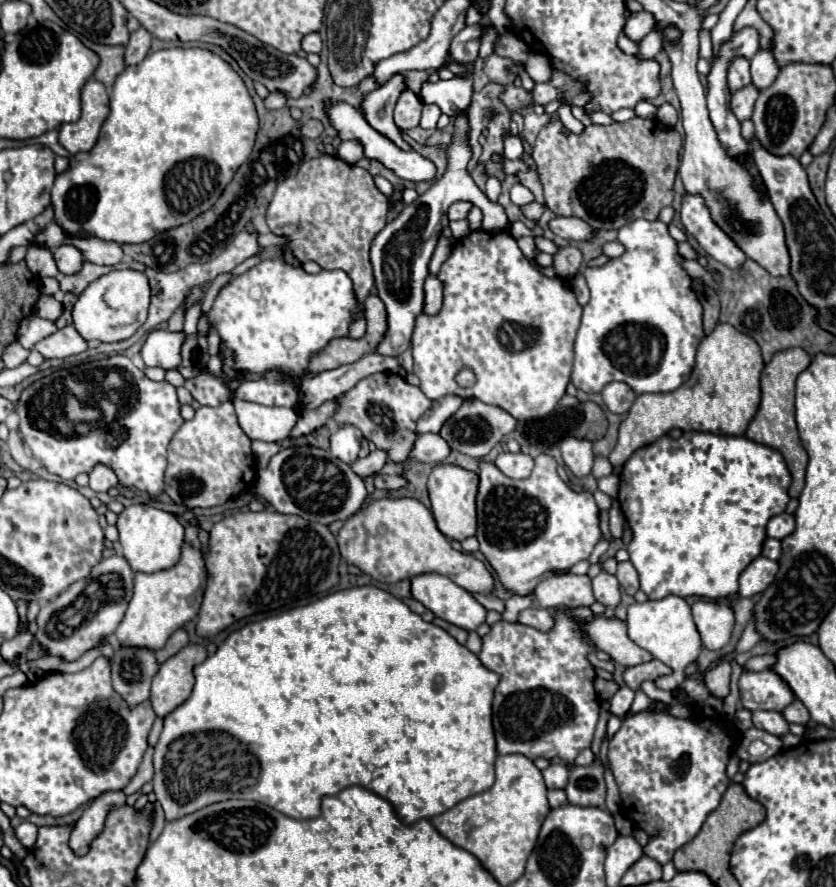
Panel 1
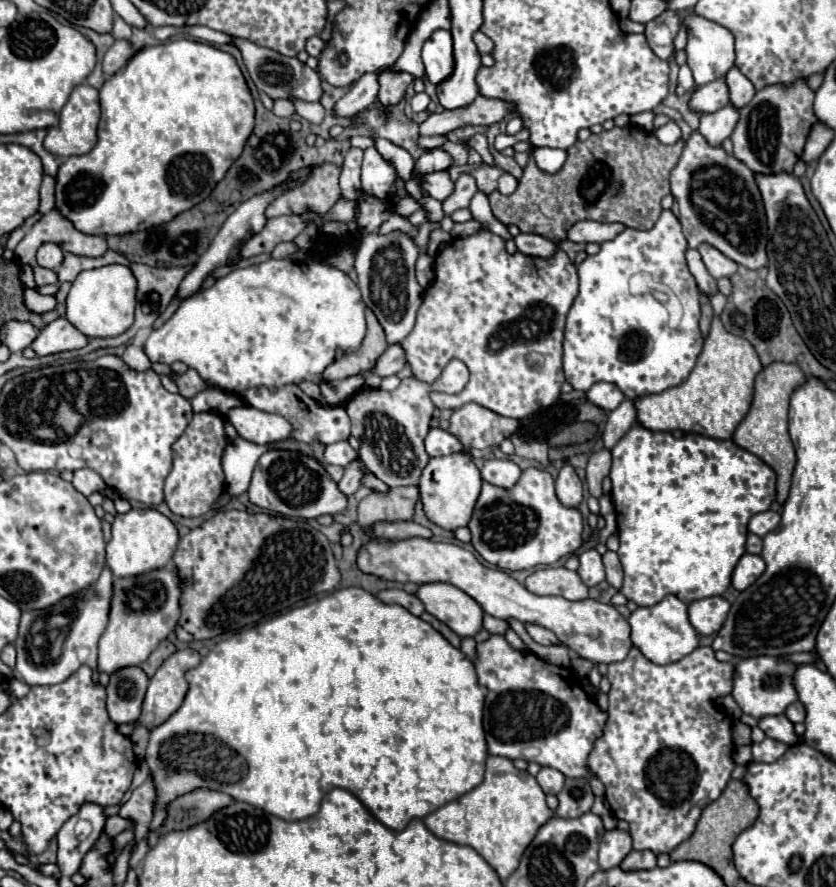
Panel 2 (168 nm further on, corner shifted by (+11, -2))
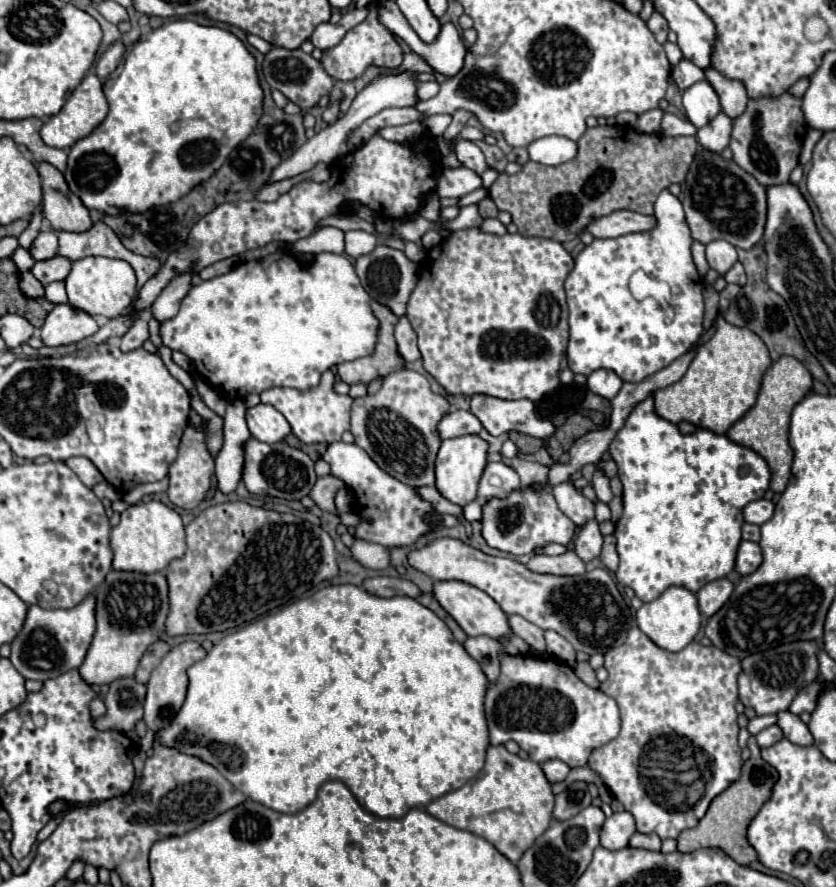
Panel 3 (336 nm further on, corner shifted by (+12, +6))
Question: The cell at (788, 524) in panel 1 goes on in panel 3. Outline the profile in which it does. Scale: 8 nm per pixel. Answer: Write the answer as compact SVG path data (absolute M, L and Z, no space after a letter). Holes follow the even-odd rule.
M754 500L744 506L744 520L750 524L764 524L772 518L774 504L770 500Z

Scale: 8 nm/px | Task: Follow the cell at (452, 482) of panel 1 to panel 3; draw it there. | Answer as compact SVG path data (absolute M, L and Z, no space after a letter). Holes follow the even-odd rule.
M476 434L442 440L442 446L436 458L436 488L440 490L440 494L460 506L466 506L468 502L472 502L476 498L478 482L488 462L486 456L488 456L488 442Z

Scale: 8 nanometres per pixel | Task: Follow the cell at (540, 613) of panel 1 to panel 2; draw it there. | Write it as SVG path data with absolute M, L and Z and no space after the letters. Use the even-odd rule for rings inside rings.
M525 624L529 636L537 642L537 644L543 644L543 646L549 646L549 644L557 644L557 636L551 632L551 630L545 630L543 626L537 626L537 624Z

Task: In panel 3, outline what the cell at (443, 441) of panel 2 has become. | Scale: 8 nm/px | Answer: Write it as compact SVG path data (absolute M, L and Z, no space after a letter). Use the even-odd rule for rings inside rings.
M456 410L450 412L440 424L440 438L456 438L456 436L464 436L464 434L478 434L484 426L480 426L480 420L470 412L470 410Z

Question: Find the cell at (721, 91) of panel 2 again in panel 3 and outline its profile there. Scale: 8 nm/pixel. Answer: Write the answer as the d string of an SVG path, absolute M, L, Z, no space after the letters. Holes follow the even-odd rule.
M702 80L684 90L684 110L686 118L696 128L702 128L720 112L720 100L712 86L706 80Z

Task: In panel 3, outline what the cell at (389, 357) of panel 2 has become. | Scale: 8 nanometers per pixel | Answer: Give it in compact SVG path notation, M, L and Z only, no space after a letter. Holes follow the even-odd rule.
M400 316L394 336L396 336L396 342L398 342L398 352L404 356L406 362L414 362L414 360L420 358L420 350L418 350L418 344L416 344L416 332L412 330L406 316Z

